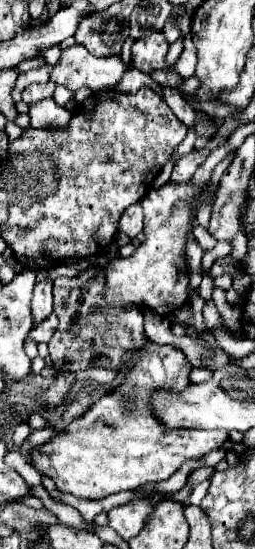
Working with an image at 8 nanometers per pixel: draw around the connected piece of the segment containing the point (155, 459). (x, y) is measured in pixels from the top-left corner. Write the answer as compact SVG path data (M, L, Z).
M147 339L137 359L119 387L105 393L81 419L67 425L49 443L31 453L33 465L49 475L59 491L83 499L103 499L111 493L133 491L149 481L169 479L185 461L199 461L205 455L199 449L169 447L171 441L179 439L183 429L161 427L161 423L149 415L149 391L153 391L153 387L169 387L169 391L189 387L193 367L185 353Z

